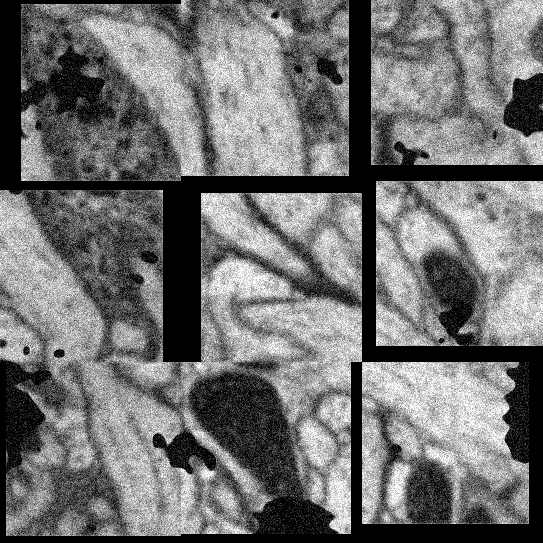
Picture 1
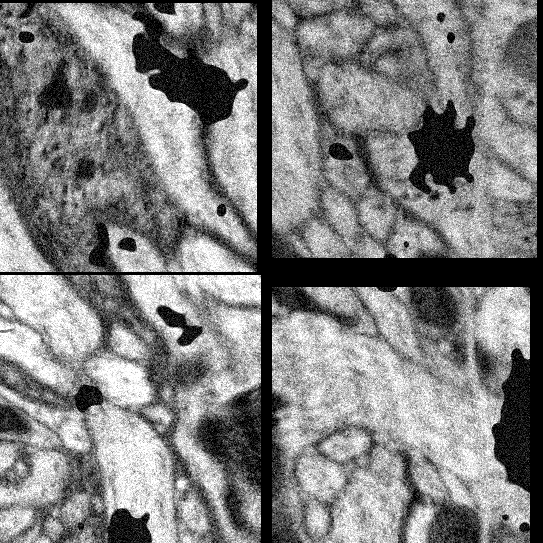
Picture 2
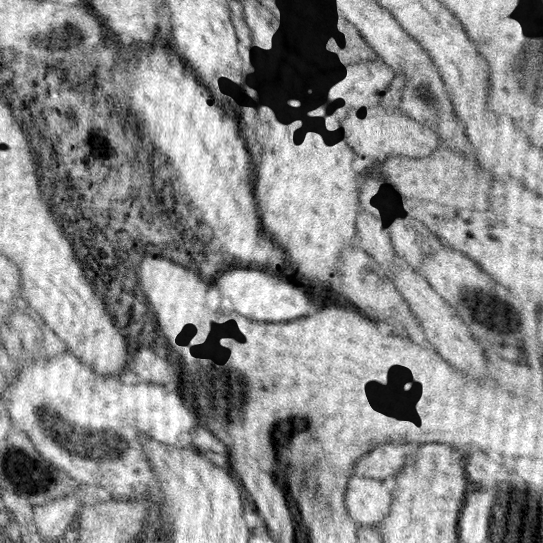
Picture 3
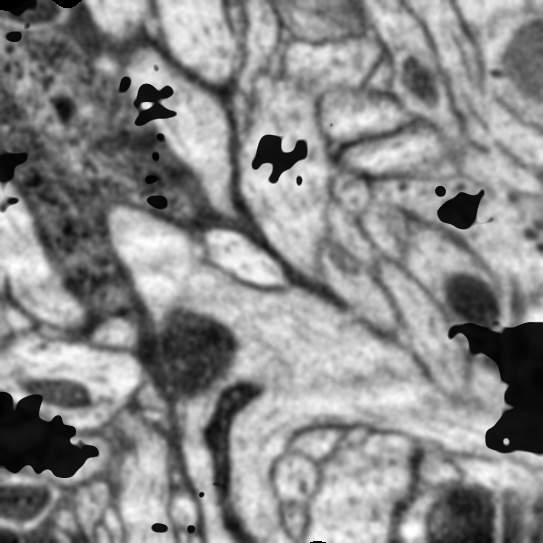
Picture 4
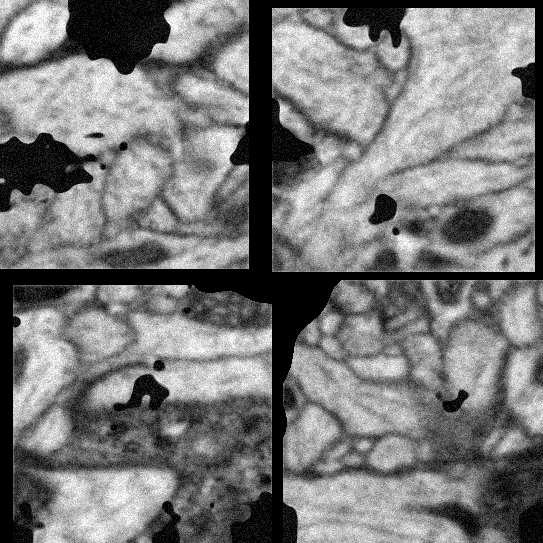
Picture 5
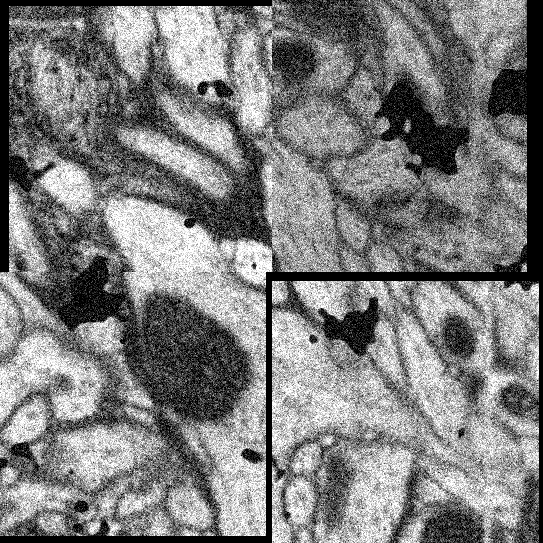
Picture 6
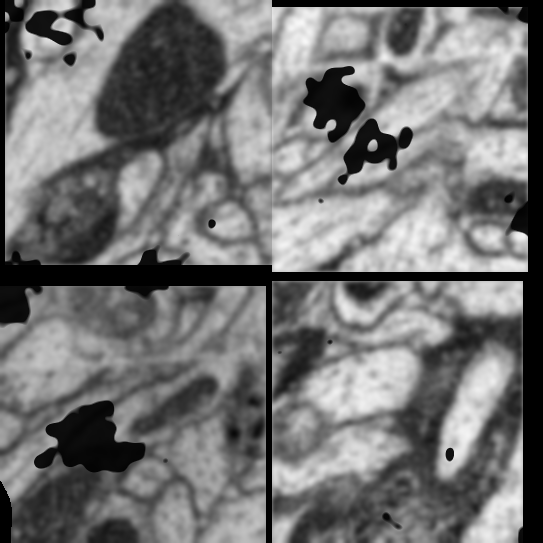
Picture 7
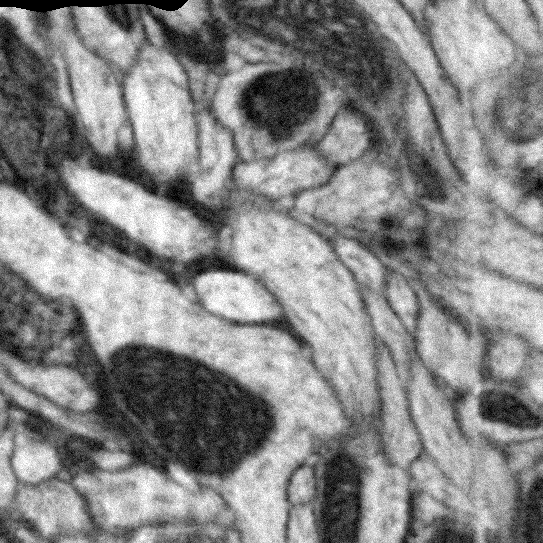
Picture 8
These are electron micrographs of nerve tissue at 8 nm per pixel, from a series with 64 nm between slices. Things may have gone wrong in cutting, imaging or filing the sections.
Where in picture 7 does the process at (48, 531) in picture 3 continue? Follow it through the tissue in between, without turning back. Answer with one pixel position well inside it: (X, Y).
(228, 221)

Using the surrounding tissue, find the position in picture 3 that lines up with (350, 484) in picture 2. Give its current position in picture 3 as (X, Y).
(399, 496)

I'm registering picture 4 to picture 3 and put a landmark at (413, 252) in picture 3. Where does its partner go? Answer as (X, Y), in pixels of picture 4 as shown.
(382, 232)

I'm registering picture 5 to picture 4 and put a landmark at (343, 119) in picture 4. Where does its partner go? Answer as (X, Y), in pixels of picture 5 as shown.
(138, 175)

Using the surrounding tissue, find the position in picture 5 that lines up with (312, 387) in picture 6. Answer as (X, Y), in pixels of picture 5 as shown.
(465, 67)

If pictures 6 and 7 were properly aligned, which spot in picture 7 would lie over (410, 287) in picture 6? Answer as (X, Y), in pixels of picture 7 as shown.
(300, 148)

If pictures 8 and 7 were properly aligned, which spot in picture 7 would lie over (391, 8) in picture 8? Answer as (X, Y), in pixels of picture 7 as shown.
(29, 450)

